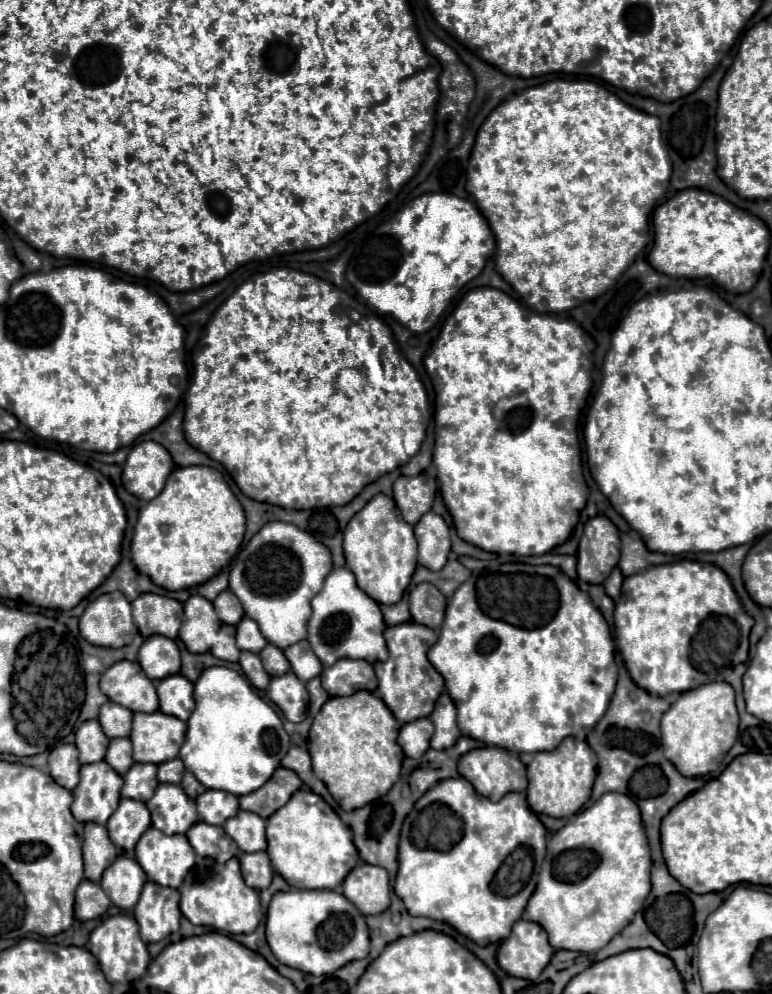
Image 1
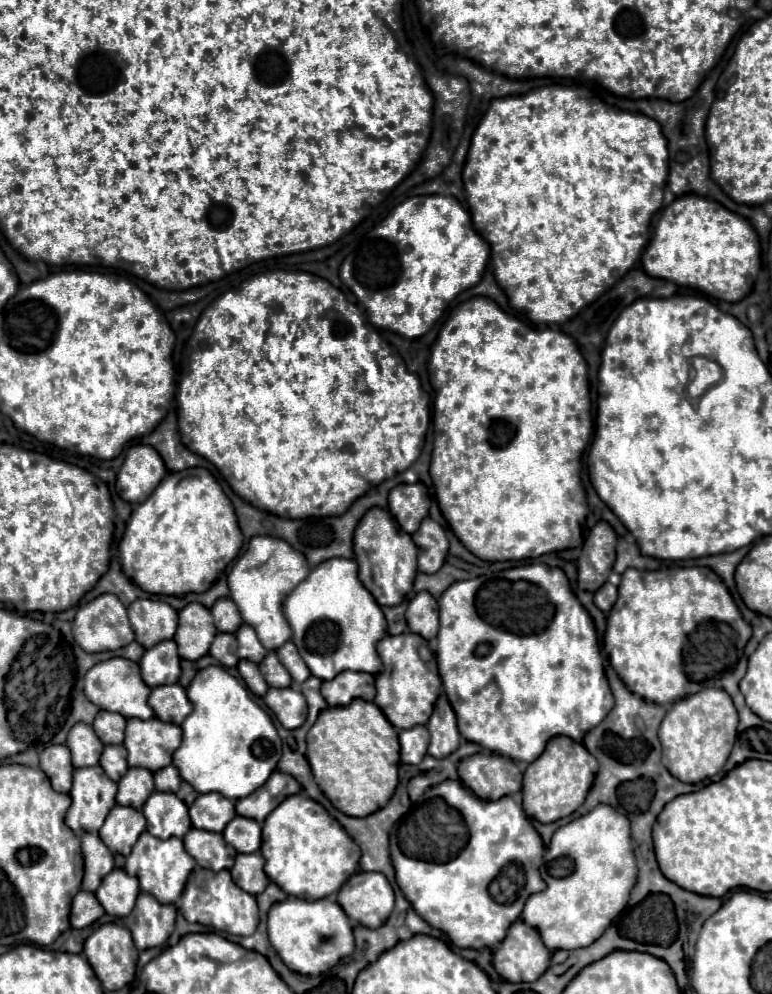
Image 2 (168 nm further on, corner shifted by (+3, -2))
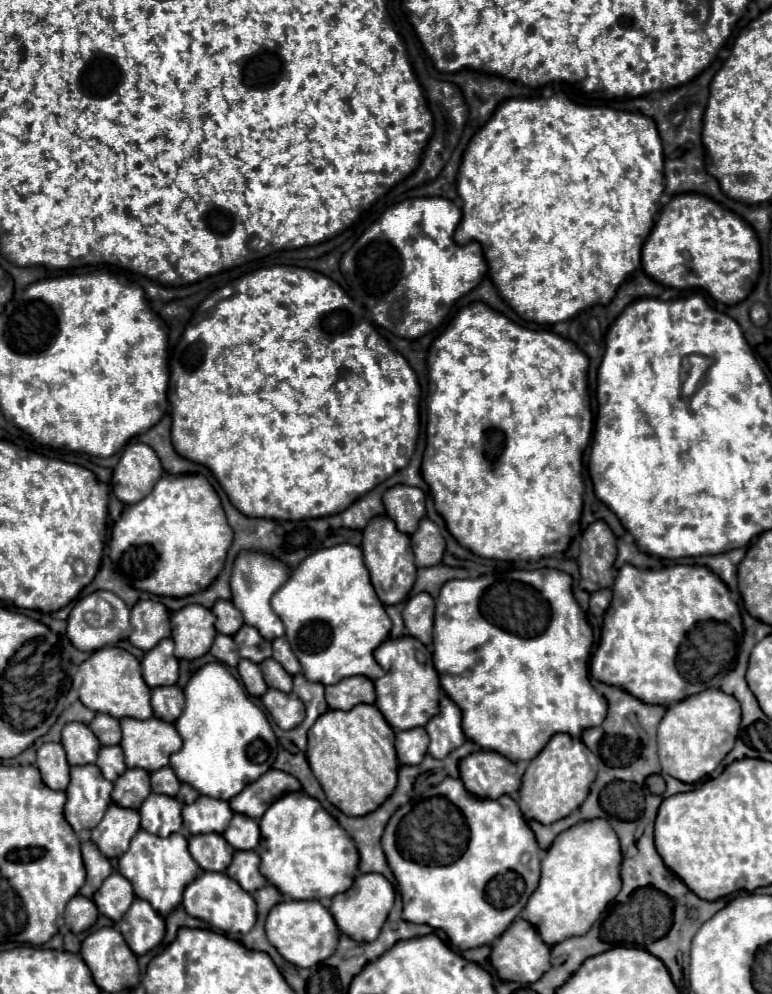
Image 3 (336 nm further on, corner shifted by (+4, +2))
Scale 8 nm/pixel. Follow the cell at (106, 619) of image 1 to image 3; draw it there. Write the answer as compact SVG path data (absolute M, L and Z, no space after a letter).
M94 591L92 595L80 599L68 617L68 639L80 651L96 651L106 645L116 645L122 639L128 639L132 633L130 627L130 609L126 603L112 591Z

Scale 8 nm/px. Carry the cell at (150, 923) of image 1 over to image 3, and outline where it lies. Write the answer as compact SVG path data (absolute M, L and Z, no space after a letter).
M136 899L118 923L118 929L126 937L130 949L134 949L134 955L140 957L162 941L166 919L158 915L148 901Z

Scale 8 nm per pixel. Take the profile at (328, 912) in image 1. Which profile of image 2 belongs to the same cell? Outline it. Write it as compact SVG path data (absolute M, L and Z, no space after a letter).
M289 897L285 901L275 903L269 909L267 933L269 943L275 947L275 951L281 951L281 961L291 971L303 975L325 973L343 957L349 957L355 951L355 937L349 917L343 913L339 903L329 899L303 901L297 897Z

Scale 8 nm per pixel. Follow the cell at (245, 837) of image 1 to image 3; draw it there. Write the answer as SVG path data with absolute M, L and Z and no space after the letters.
M234 815L228 829L222 835L226 837L226 841L230 841L230 845L236 851L252 851L258 847L260 827L258 827L258 821L246 815Z

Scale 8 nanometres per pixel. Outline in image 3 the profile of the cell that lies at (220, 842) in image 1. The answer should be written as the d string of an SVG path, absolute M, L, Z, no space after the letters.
M218 833L192 835L188 843L190 843L188 847L190 847L194 861L204 871L224 871L226 865L230 865L230 861L232 861L234 849Z

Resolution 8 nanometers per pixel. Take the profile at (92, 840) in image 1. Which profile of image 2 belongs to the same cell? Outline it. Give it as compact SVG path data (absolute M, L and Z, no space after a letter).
M85 833L81 837L81 851L83 851L83 859L85 859L83 889L93 893L99 887L101 879L109 871L113 871L113 867L115 867L113 855L97 833Z

